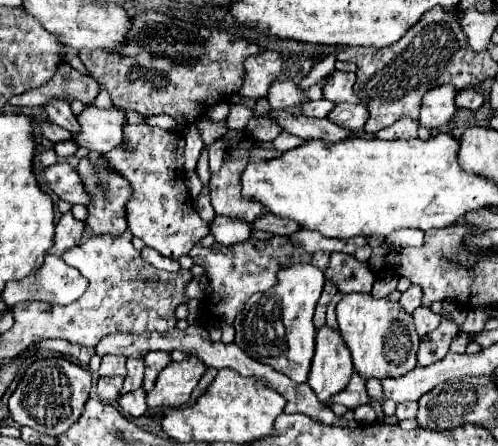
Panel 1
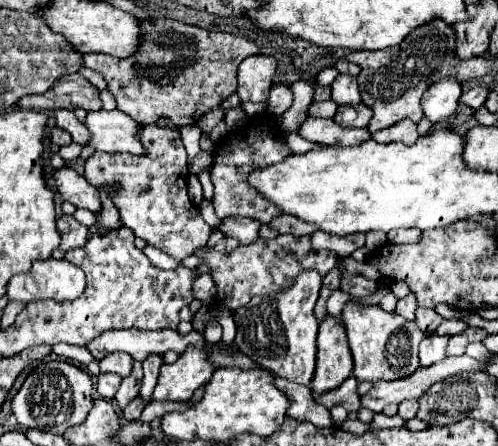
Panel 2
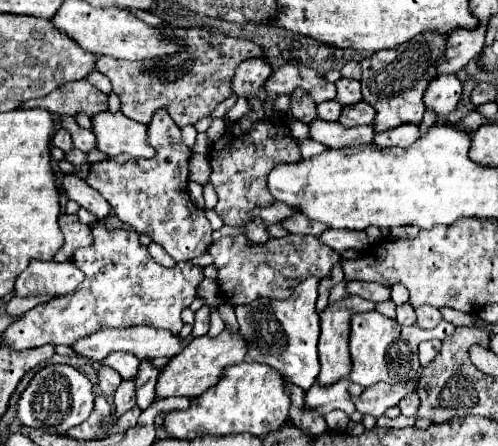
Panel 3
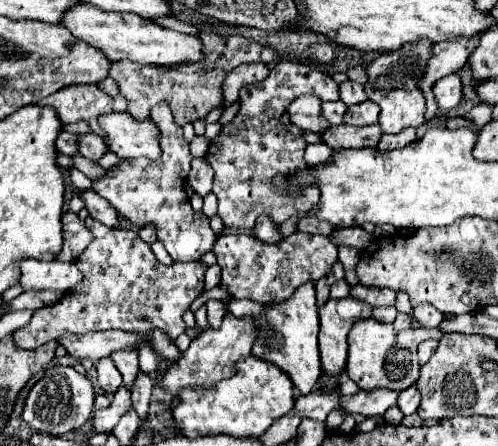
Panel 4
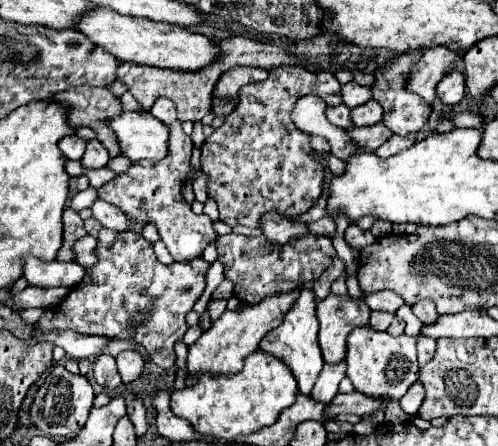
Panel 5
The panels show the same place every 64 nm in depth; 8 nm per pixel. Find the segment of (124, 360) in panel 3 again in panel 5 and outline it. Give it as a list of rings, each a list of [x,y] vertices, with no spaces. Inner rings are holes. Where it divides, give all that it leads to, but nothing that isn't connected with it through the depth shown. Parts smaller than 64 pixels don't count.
[[[126,350],[116,356],[118,362],[118,372],[122,376],[124,384],[134,382],[142,372],[144,372],[144,358],[138,350]]]

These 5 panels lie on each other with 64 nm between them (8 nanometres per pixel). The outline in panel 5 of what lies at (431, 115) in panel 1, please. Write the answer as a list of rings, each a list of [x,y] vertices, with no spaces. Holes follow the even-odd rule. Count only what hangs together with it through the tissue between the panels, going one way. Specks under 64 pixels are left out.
[[[450,70],[438,84],[438,96],[448,106],[458,104],[464,98],[464,92],[466,92],[464,74],[458,70]]]

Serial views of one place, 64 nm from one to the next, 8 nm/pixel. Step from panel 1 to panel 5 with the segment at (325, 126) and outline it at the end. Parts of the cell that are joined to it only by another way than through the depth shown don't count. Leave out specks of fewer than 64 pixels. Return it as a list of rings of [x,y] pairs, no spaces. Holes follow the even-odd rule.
[[[382,122],[368,126],[368,128],[352,128],[352,132],[348,132],[348,134],[356,144],[364,146],[370,152],[380,148],[384,144],[384,140],[388,140],[392,136],[392,132]]]

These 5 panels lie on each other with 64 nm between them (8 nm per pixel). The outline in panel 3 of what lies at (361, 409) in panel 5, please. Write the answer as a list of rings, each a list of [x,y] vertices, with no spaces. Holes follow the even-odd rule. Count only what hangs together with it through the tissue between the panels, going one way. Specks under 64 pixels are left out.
[[[416,380],[412,384],[374,384],[372,388],[366,388],[358,398],[354,398],[354,406],[360,414],[372,414],[374,418],[380,418],[388,408],[398,406],[398,402],[408,394],[416,392]]]

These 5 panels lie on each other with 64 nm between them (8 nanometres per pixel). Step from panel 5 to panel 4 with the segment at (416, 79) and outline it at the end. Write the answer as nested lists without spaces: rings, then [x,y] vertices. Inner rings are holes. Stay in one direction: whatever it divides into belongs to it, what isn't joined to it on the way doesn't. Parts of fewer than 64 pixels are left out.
[[[474,36],[472,40],[448,40],[448,42],[438,42],[432,48],[432,56],[426,64],[426,72],[422,80],[418,82],[418,88],[422,90],[426,104],[428,104],[428,120],[434,118],[436,112],[436,100],[432,94],[434,82],[438,82],[442,76],[458,72],[462,68],[476,44],[480,42],[480,36]]]

